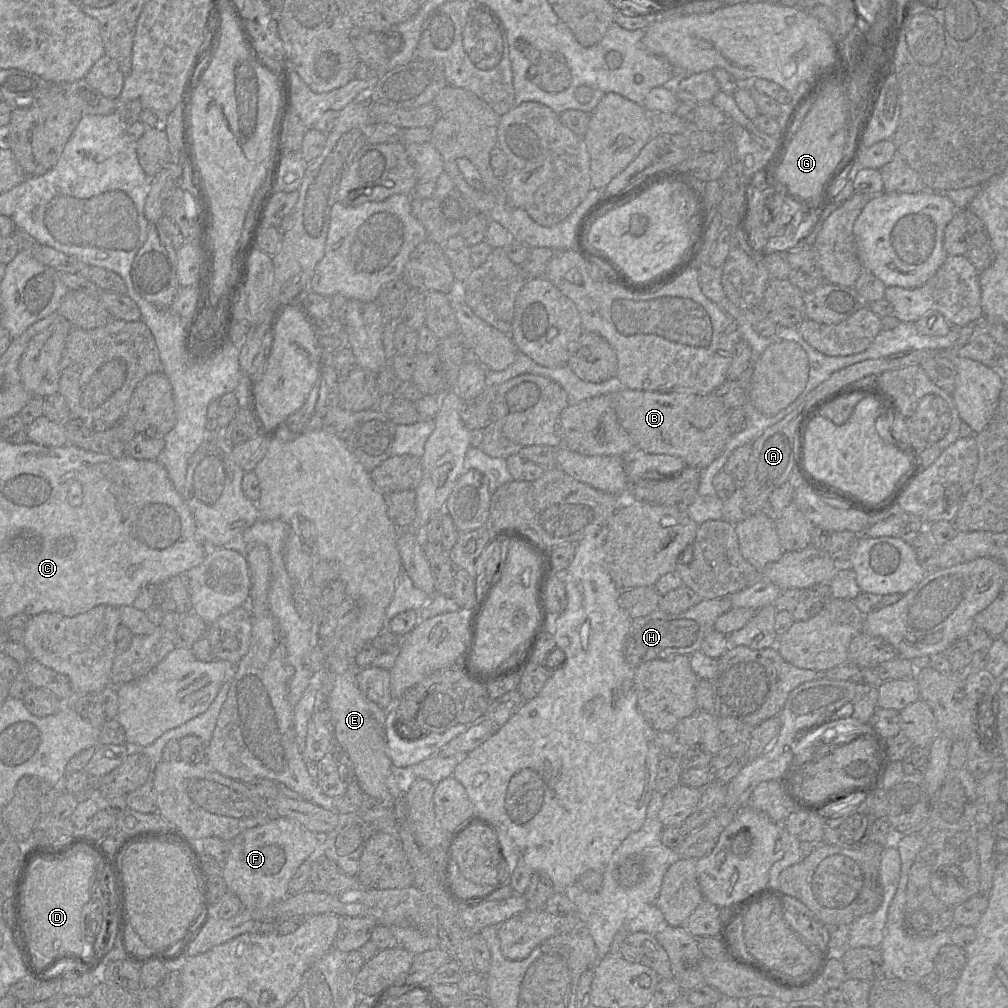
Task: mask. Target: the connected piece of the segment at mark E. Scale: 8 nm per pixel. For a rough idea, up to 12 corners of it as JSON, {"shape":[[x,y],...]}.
{"shape":[[355,665],[327,698],[335,742],[365,796],[393,808],[386,710],[360,691]]}

